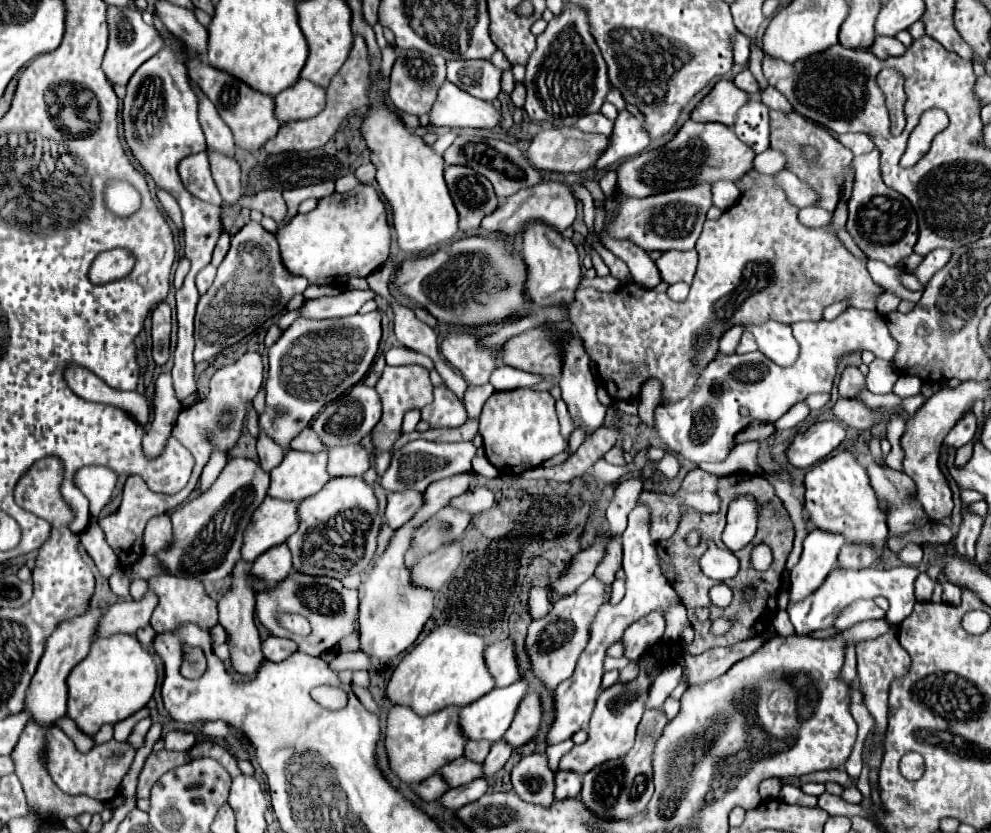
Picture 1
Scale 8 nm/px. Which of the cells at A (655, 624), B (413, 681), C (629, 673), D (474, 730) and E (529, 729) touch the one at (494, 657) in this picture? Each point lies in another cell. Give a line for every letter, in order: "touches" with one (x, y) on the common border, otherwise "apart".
A: apart
B: touches (488, 667)
C: apart
D: touches (508, 685)
E: apart

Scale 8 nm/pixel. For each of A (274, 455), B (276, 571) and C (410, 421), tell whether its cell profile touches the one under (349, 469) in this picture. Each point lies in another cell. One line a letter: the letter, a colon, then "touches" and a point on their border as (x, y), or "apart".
A: apart
B: apart
C: apart

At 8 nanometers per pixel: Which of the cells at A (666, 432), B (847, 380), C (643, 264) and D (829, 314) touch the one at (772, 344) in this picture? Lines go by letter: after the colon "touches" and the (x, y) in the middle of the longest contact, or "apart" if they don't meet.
A: touches (777, 363)
B: apart
C: apart
D: apart

